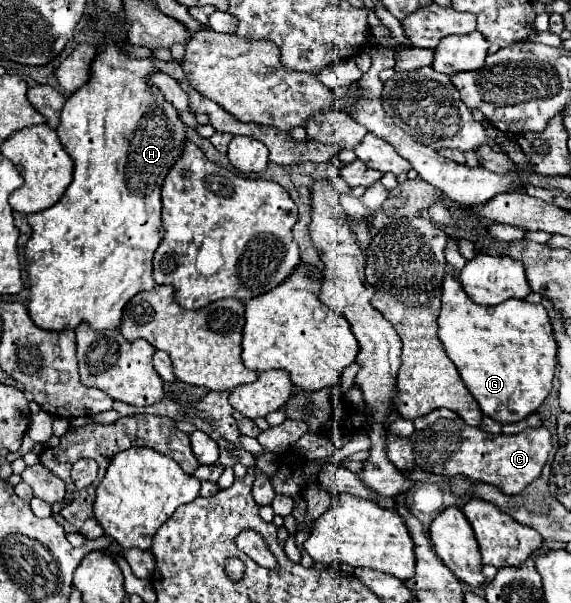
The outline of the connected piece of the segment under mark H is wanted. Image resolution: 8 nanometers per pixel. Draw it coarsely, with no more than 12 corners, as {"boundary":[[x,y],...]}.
{"boundary":[[101,43],[61,111],[75,161],[27,215],[27,311],[117,329],[155,287],[161,185],[187,137]]}

